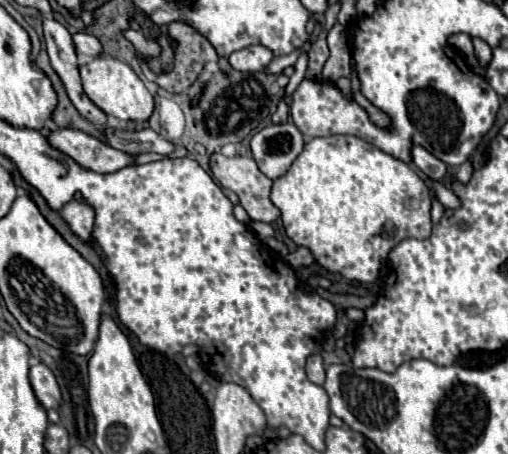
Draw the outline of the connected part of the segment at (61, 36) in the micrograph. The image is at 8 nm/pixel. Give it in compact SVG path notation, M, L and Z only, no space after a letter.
M43 18L43 34L45 34L51 66L63 80L67 96L73 102L73 106L77 108L77 112L85 120L89 120L97 126L107 126L107 116L85 96L85 92L81 88L77 56L75 56L75 48L73 48L71 34L67 32L67 28L63 24L59 24L57 20Z

